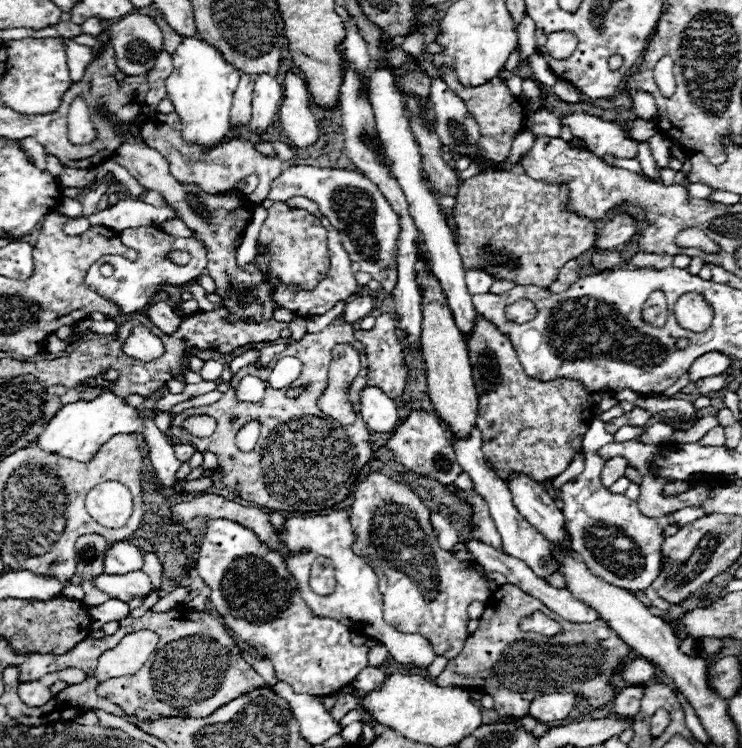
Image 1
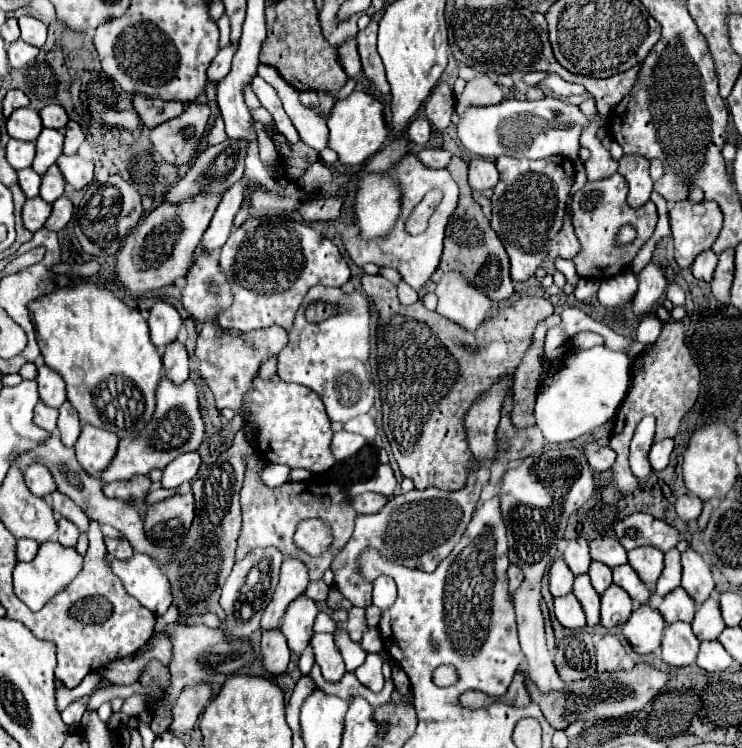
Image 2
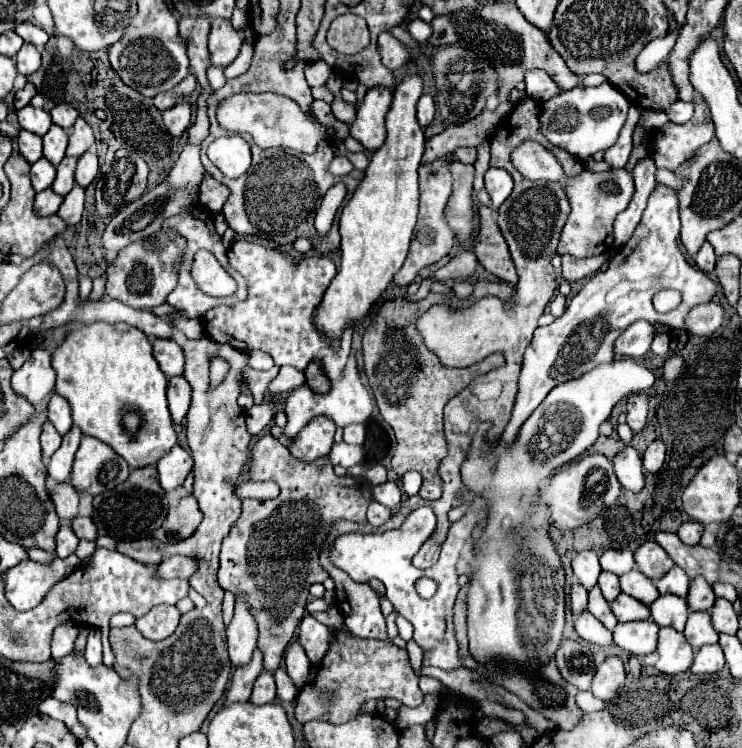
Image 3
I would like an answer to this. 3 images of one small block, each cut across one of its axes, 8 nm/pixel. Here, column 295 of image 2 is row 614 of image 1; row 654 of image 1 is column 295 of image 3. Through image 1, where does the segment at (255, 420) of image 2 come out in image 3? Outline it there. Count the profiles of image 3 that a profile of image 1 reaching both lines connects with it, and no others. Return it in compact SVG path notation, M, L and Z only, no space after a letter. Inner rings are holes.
M318 416L310 420L310 424L294 438L290 452L304 462L310 462L320 456L328 456L328 450L334 444L334 430L336 424L330 418Z

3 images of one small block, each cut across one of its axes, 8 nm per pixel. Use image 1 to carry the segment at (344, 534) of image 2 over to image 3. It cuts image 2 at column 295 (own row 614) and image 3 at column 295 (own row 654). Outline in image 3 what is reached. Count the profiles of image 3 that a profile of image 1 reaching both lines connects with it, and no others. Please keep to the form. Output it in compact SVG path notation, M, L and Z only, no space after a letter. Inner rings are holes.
M270 434L254 442L250 454L250 480L274 480L280 486L280 496L274 500L242 500L242 514L222 542L218 584L248 602L258 624L264 670L274 674L300 618L304 618L308 588L328 578L318 556L330 528L338 520L366 522L372 492L366 478L336 476L328 456L312 462L292 458L290 450Z

